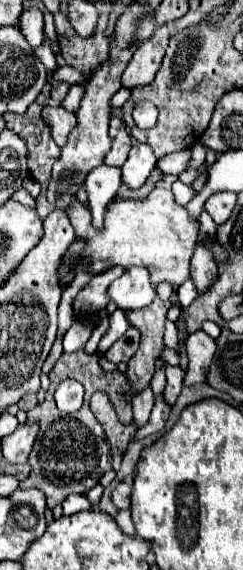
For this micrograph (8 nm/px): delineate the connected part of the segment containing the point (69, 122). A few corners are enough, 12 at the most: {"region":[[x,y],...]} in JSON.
{"region":[[45,107],[43,121],[59,147],[77,125],[75,113],[63,107]]}

